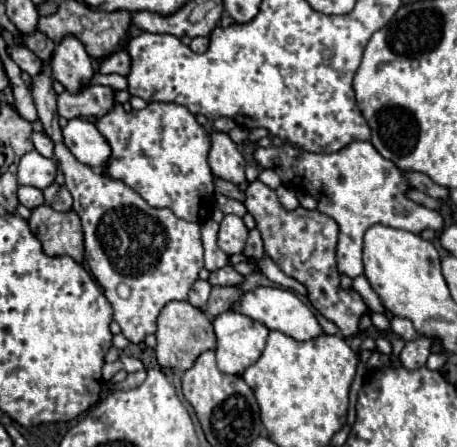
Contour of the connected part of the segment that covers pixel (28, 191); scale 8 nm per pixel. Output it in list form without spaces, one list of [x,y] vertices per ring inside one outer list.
[[[19,186],[19,204],[33,210],[43,204],[43,192],[33,186]]]

